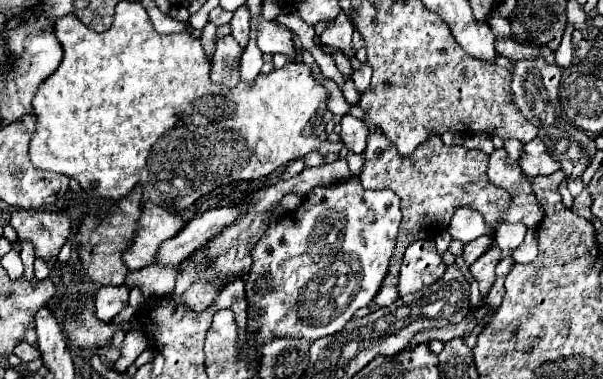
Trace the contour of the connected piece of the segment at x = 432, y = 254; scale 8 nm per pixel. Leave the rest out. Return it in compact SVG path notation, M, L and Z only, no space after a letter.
M420 239L412 243L406 253L398 273L398 295L420 291L440 279L446 271L442 255L438 255L432 239Z

